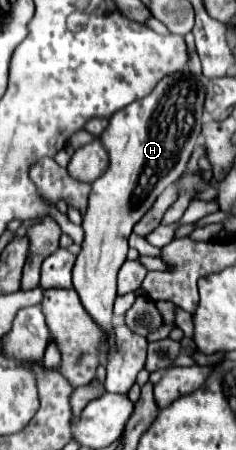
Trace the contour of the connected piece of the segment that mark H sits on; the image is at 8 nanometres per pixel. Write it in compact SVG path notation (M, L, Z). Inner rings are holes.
M187 69L165 75L155 85L155 89L137 103L137 109L139 109L137 113L133 113L133 103L127 105L125 109L117 111L109 119L109 127L101 135L101 141L109 153L109 169L97 181L91 183L87 211L83 213L85 239L81 243L81 251L79 251L79 255L75 259L75 267L73 267L73 289L81 297L85 311L103 329L113 329L111 315L113 315L113 301L117 297L117 271L121 269L123 261L127 259L127 249L129 249L127 239L133 231L133 225L149 211L149 207L165 191L165 187L181 177L181 173L185 171L185 165L197 145L197 139L201 135L205 85L199 81L201 79L195 77Z

